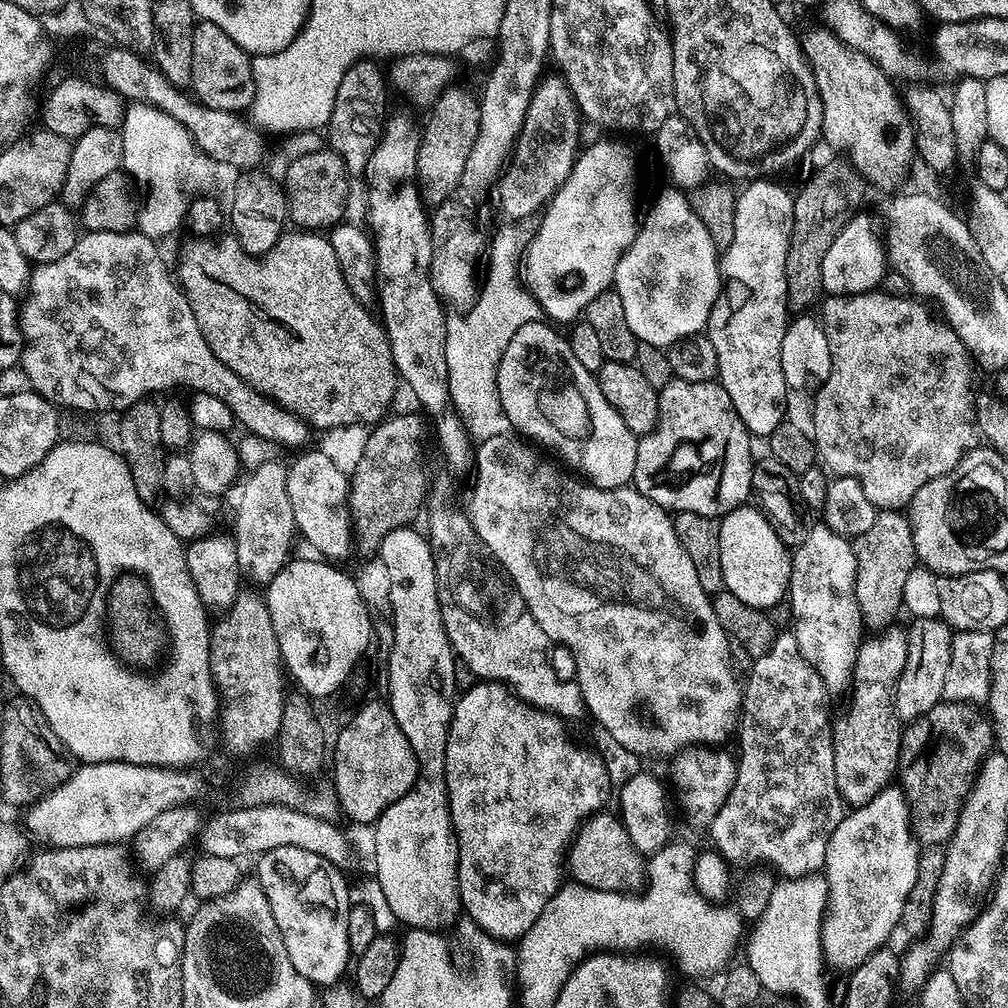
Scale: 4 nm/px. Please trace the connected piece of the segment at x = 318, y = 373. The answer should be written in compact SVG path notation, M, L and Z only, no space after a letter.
M288 230L281 236L267 255L257 258L248 256L246 250L235 238L228 240L212 240L209 244L196 244L188 252L188 258L180 268L179 283L184 289L190 306L194 310L194 318L198 318L198 326L202 326L202 334L214 350L214 354L238 378L242 378L254 390L266 394L276 404L280 404L286 410L290 410L296 416L302 417L313 429L327 430L334 427L344 427L347 424L361 424L375 426L389 415L392 403L396 400L396 384L398 385L398 373L394 366L394 354L390 350L388 335L384 332L384 325L375 315L367 312L365 305L346 286L346 278L342 278L342 270L338 266L338 258L334 258L334 250L330 246L327 235L317 234L312 230Z

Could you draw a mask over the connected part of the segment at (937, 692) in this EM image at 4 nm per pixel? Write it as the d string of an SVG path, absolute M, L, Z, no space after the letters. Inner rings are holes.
M916 618L907 625L908 653L906 666L896 679L896 714L901 721L916 720L927 717L935 704L944 700L943 686L945 685L946 670L951 660L951 642L953 629L943 618Z

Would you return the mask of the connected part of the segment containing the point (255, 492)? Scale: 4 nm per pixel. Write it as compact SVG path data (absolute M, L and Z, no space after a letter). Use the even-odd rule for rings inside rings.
M283 461L266 462L249 473L238 500L232 537L241 573L258 583L267 585L291 557L290 548L296 538L293 510L286 489L287 465Z

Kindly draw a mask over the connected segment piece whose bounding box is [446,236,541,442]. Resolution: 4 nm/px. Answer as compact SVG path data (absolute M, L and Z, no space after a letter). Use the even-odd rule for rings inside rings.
M502 237L500 244L492 248L492 257L488 260L488 277L485 280L483 277L478 295L467 309L469 312L465 316L448 316L448 399L456 415L468 429L469 437L476 442L506 436L513 431L510 418L506 418L502 410L502 398L498 398L498 366L506 346L510 346L510 338L514 338L514 334L518 334L522 326L541 315L536 300L522 283L522 272L518 267L521 260L521 249L516 249L516 244L510 237Z

